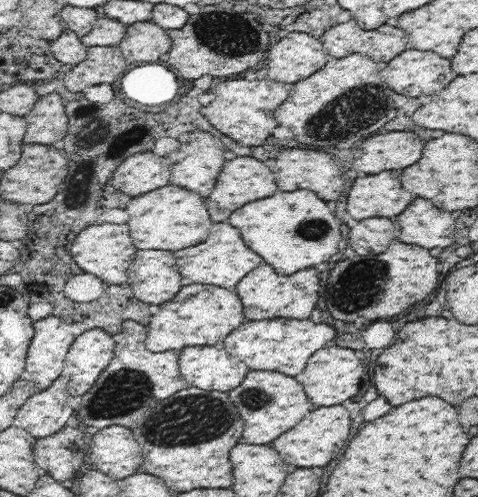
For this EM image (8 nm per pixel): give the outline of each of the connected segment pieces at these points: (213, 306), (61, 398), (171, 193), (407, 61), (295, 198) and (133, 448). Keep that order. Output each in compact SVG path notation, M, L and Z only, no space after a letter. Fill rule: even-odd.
M190 284L183 286L174 300L159 306L148 324L145 345L149 351L160 353L166 350L182 350L186 346L216 346L244 322L240 298L220 286Z
M62 374L47 389L34 393L20 407L14 424L36 439L59 432L73 413L68 406L68 379Z
M164 186L160 190L154 190L150 194L131 197L127 202L127 225L133 244L140 250L177 250L196 246L198 242L204 242L211 233L212 220L206 212L204 200L180 186Z
M405 50L380 69L382 78L395 93L408 98L432 96L456 78L447 58L421 50Z
M308 189L296 192L279 190L270 198L250 202L234 212L230 216L230 222L232 226L242 230L242 236L246 242L250 242L250 248L262 254L264 260L274 266L274 270L278 270L278 274L294 274L320 262L328 262L334 254L338 254L340 222L336 220L326 201ZM310 220L318 220L318 224L304 226Z
M112 425L92 436L87 461L113 479L123 479L141 472L143 454L132 429Z

